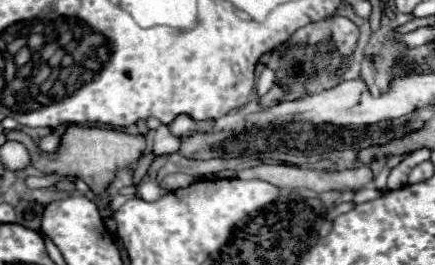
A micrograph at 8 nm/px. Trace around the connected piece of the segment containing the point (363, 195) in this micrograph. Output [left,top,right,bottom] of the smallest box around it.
[353,186,381,204]

